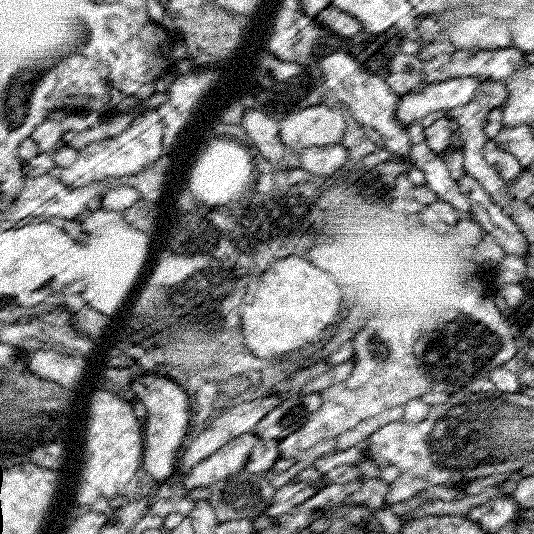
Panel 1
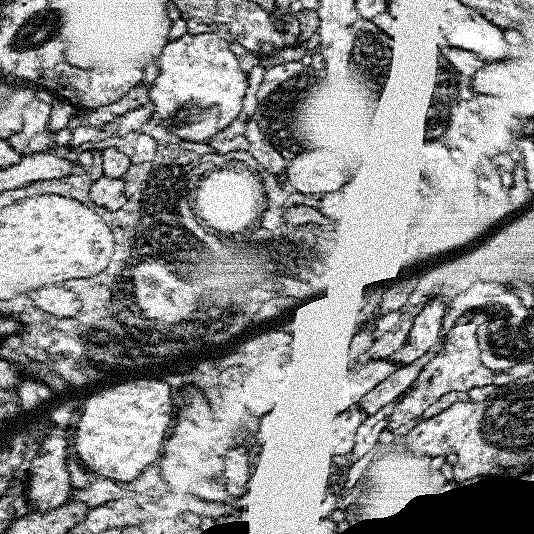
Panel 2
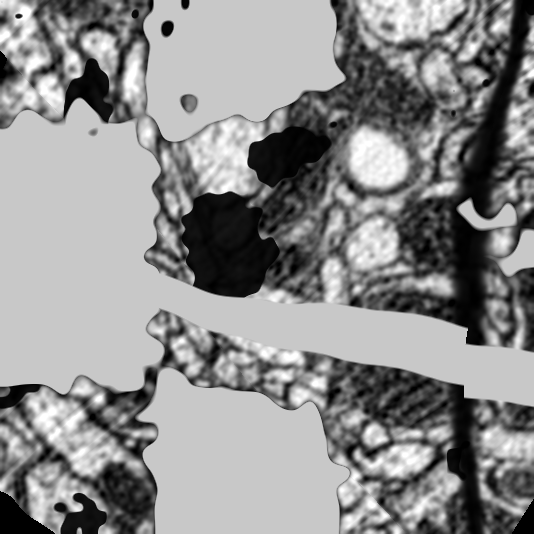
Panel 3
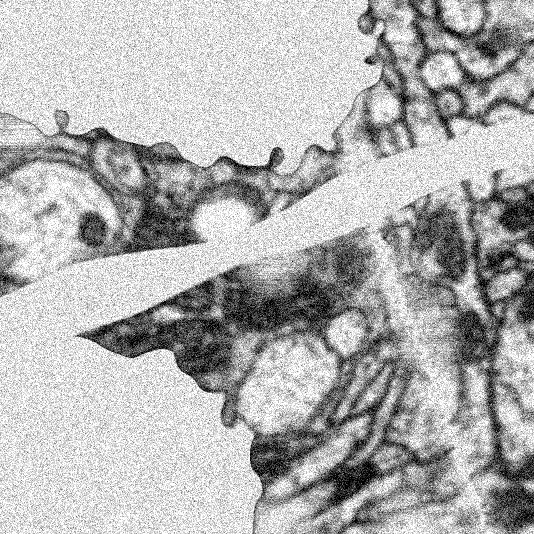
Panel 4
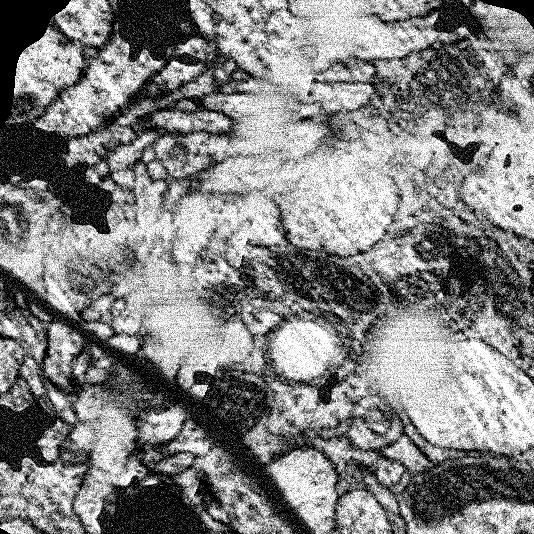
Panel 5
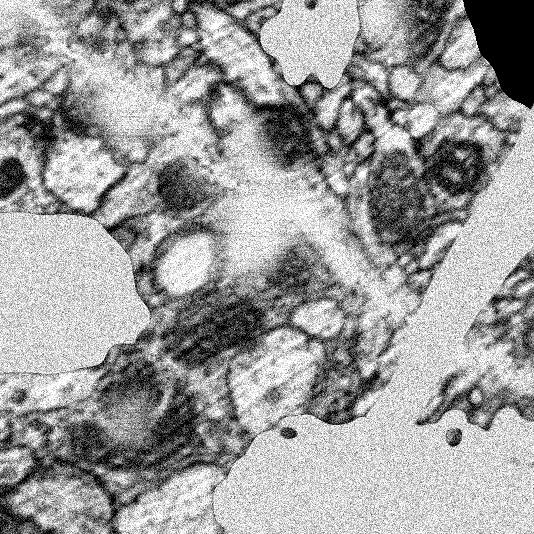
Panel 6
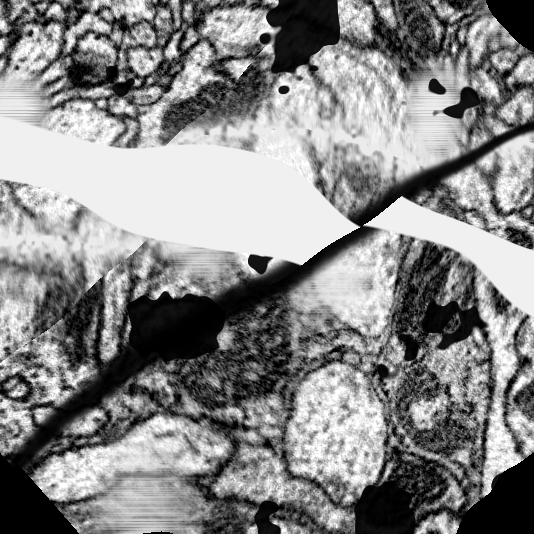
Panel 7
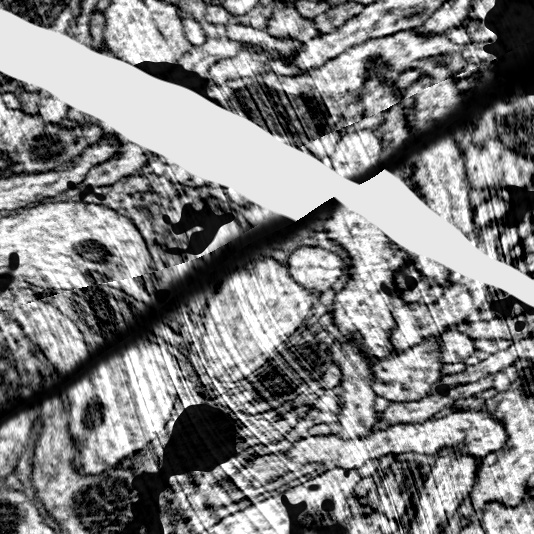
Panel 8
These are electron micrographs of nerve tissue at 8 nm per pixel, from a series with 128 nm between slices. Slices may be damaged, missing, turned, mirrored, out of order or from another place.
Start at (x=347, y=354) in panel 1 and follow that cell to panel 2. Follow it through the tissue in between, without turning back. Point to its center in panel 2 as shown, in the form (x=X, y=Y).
(x=384, y=326)

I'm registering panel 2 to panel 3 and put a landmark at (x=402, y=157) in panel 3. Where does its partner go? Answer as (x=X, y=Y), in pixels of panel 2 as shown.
(x=226, y=173)

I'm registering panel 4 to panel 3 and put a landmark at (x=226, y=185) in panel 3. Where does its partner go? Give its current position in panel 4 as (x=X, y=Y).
(x=316, y=366)

